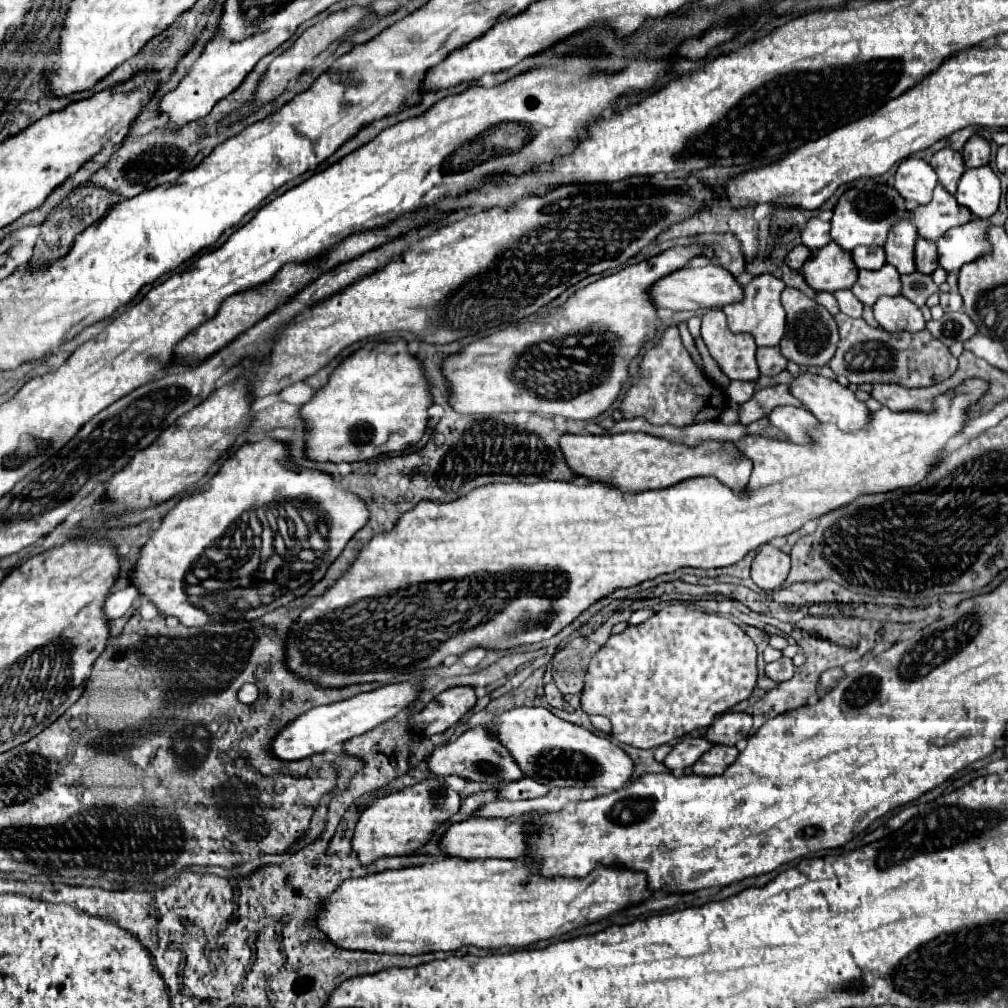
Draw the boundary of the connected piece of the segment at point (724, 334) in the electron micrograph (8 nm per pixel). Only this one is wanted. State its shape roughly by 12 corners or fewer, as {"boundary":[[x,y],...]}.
{"boundary":[[722,310],[702,340],[730,380],[758,380],[754,338],[730,332]]}

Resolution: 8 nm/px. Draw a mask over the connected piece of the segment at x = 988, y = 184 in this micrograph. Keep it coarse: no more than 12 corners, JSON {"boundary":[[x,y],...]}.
{"boundary":[[990,166],[966,170],[956,200],[980,218],[998,210]]}

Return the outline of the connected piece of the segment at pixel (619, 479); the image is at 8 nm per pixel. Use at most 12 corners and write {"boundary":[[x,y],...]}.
{"boundary":[[562,436],[568,466],[624,492],[716,476],[746,486],[732,442]]}

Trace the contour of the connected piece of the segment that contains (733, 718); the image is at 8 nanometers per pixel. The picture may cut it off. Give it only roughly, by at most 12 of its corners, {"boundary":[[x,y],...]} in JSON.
{"boundary":[[724,712],[708,728],[714,744],[748,738],[754,716]]}

